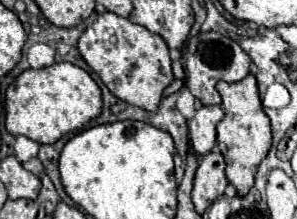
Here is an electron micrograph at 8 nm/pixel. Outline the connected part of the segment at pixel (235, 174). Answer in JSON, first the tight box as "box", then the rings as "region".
{"box":[216,74,272,194],"region":[[[248,74],[246,78],[238,82],[218,82],[216,90],[222,96],[222,110],[224,118],[218,122],[218,148],[226,158],[226,176],[230,184],[236,186],[238,194],[246,194],[252,184],[256,170],[262,162],[262,158],[270,150],[272,134],[270,134],[270,118],[266,116],[260,96],[258,96],[258,84],[256,76]]]}

